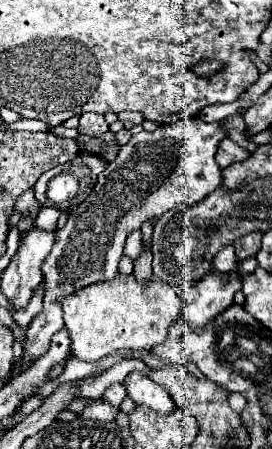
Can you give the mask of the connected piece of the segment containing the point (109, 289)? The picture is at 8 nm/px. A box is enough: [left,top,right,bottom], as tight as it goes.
[63,275,185,361]

